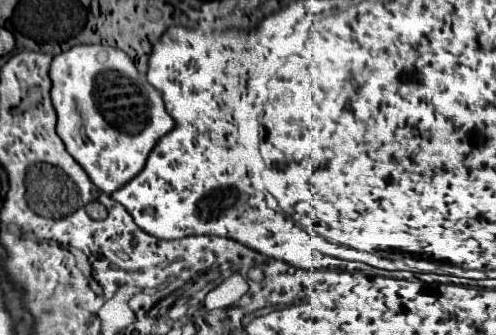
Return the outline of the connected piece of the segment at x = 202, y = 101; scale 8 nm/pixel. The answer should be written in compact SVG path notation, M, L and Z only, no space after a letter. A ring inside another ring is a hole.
M174 25L170 29L166 29L162 33L162 39L158 39L158 43L154 43L154 51L150 53L150 67L146 71L146 79L162 91L162 99L164 99L164 105L166 105L166 111L168 115L174 119L174 129L170 133L166 133L158 145L152 149L148 161L146 161L146 167L132 179L128 181L124 187L120 187L118 191L114 191L112 199L116 199L118 203L122 203L126 207L126 211L132 215L134 223L146 231L148 235L154 235L158 239L182 239L182 237L190 237L190 235L218 235L218 237L228 237L228 239L236 239L238 243L266 255L266 257L272 257L272 259L280 259L284 263L290 263L296 267L296 247L300 241L304 241L304 251L308 249L308 231L306 229L300 229L296 227L294 221L290 221L284 213L276 213L272 209L266 207L266 201L264 201L264 193L256 191L252 185L250 185L250 177L248 177L248 171L246 167L242 165L242 159L238 159L232 151L236 147L236 133L238 133L238 127L234 123L234 107L238 105L240 97L246 93L246 85L248 85L248 79L250 79L250 73L248 73L248 41L250 41L250 31L240 31L240 29L226 29L226 31L200 31L200 29L186 29L182 25Z

